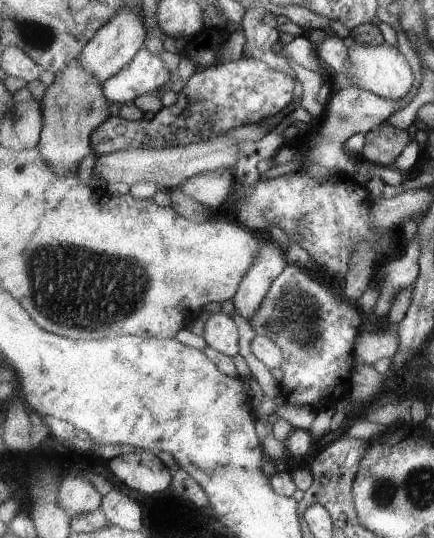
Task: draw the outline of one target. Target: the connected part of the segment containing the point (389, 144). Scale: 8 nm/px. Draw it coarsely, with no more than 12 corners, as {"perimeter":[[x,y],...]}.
{"perimeter":[[383,125],[366,135],[361,160],[395,169],[411,144],[408,130]]}

